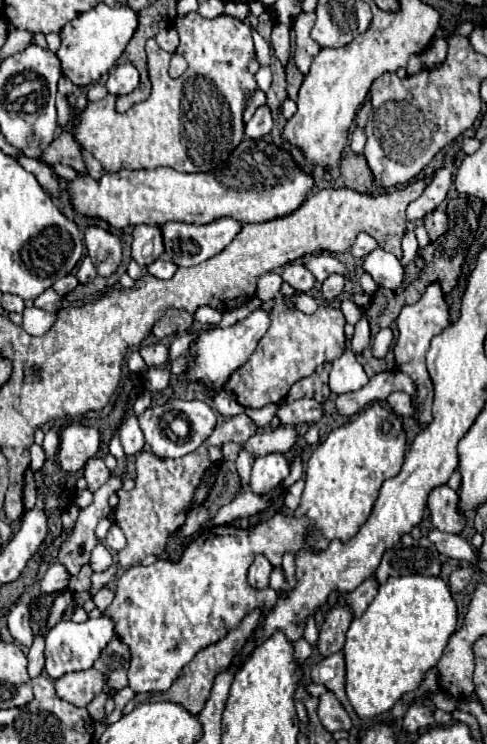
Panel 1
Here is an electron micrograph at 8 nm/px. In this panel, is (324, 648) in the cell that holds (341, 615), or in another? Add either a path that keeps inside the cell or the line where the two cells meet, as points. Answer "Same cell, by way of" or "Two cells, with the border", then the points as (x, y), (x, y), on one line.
Same cell, by way of (334, 630)

